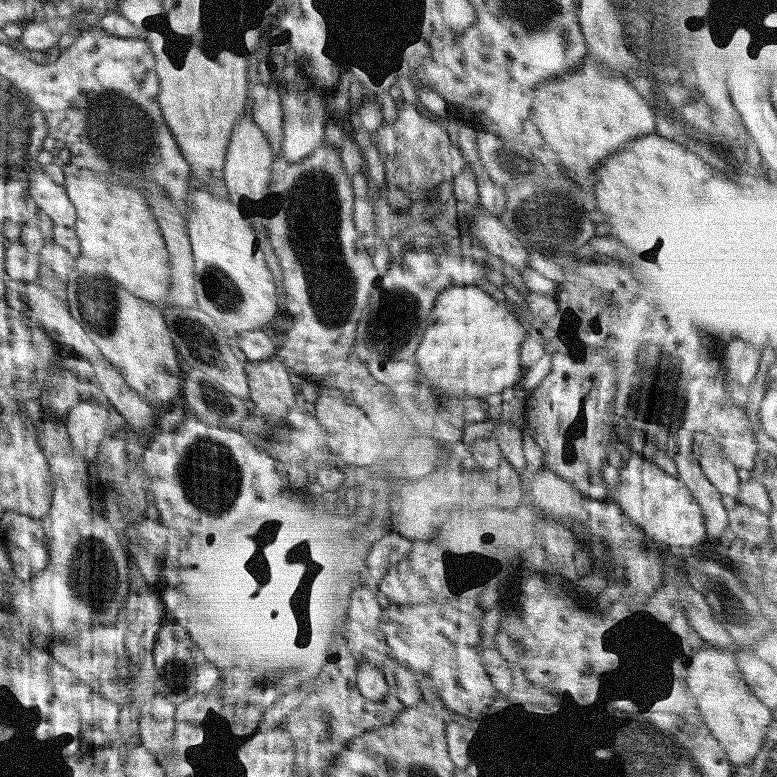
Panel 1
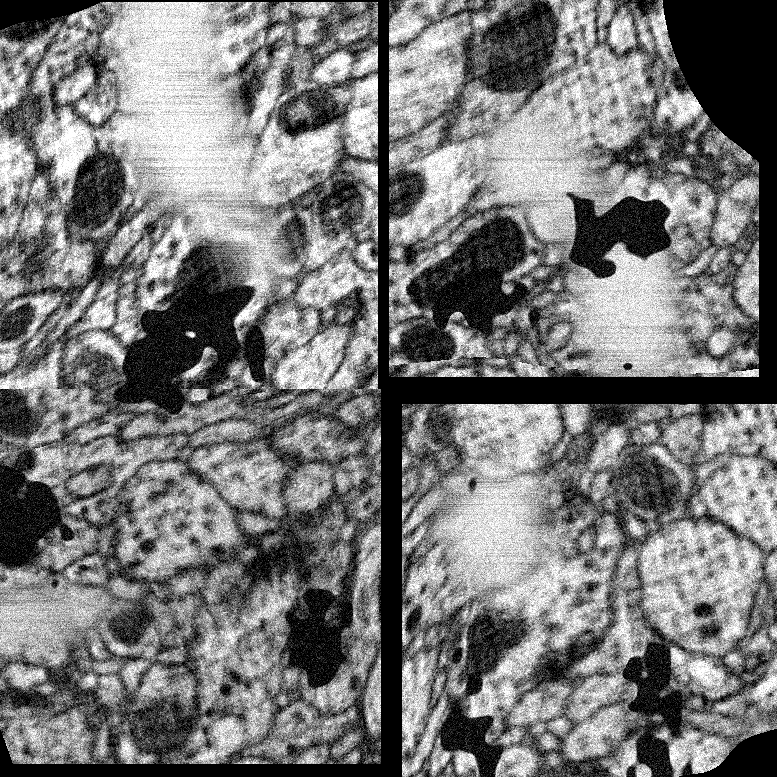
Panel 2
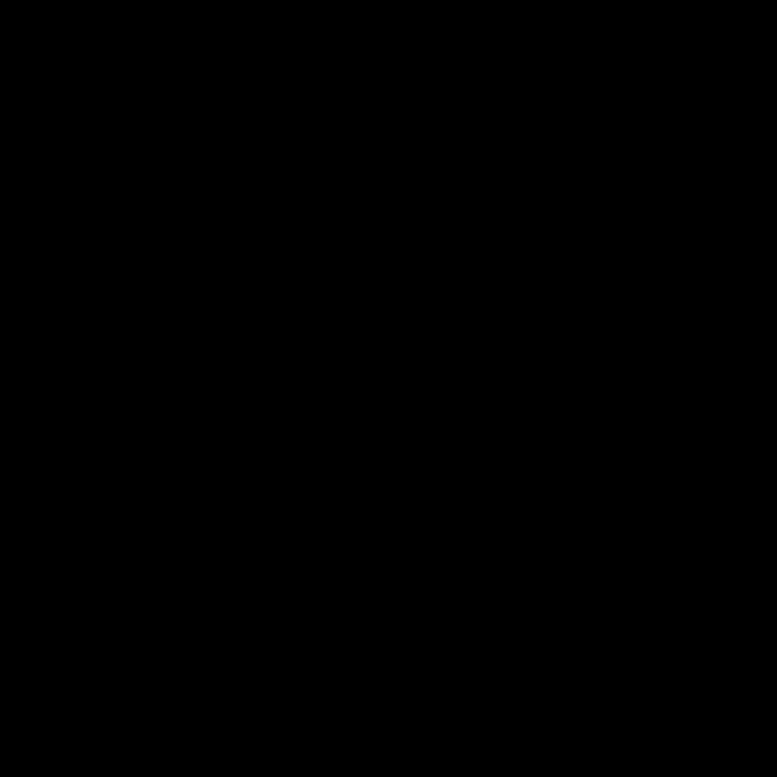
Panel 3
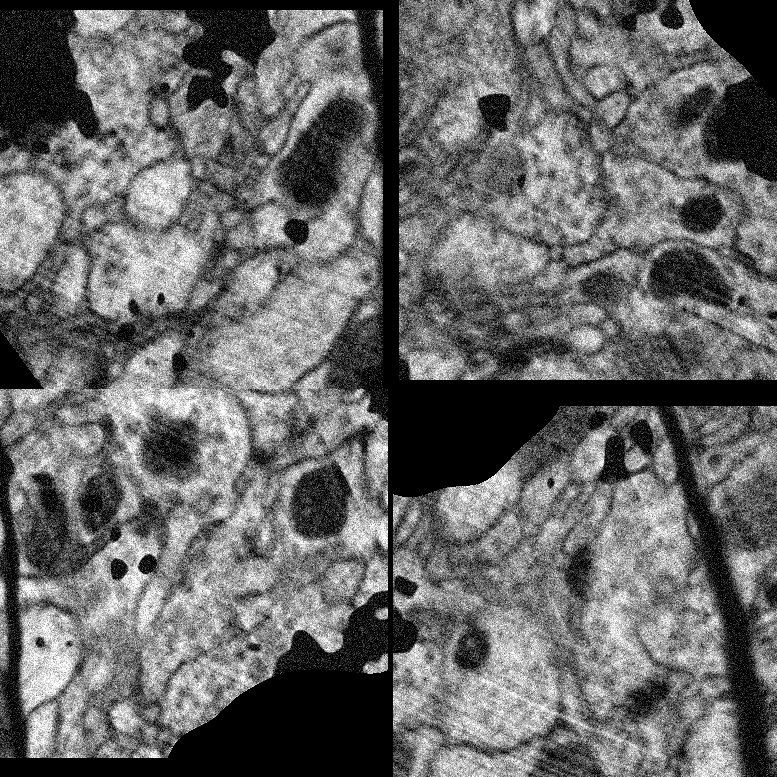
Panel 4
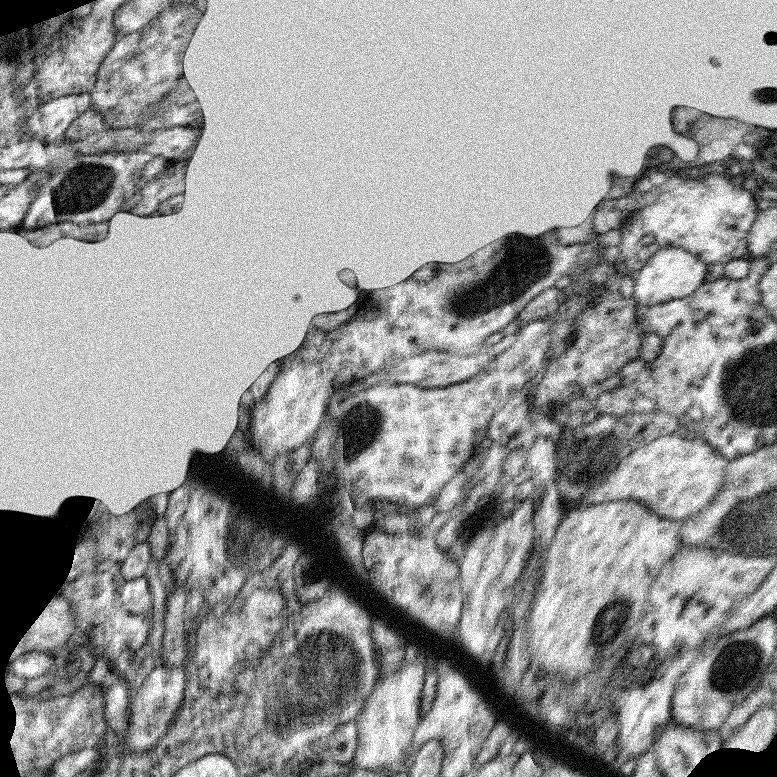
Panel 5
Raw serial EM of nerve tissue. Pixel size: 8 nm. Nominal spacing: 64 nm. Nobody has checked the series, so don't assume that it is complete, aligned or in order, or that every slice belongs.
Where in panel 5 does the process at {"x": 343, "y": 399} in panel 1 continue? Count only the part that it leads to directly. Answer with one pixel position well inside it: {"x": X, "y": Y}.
{"x": 292, "y": 409}

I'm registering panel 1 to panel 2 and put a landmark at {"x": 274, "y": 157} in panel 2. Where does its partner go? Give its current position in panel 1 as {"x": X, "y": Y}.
{"x": 130, "y": 360}

